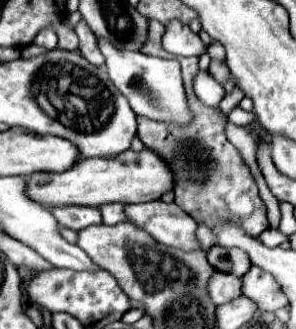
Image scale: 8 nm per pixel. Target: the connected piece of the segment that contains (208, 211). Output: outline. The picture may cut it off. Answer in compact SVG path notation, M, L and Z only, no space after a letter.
M149 20L149 40L145 40L145 48L141 48L141 52L159 56L159 58L177 58L181 62L183 84L189 96L189 108L193 112L193 120L189 124L165 124L165 122L149 120L145 116L137 116L139 118L137 136L141 138L145 148L157 152L157 156L165 160L165 164L175 176L175 184L173 184L175 204L183 208L195 222L205 224L207 228L213 228L217 220L237 220L237 224L241 224L241 228L245 228L249 236L259 236L265 228L269 228L267 208L259 196L257 182L249 166L243 162L239 150L225 136L227 116L221 114L217 108L211 108L199 102L199 98L193 92L193 78L199 72L197 68L199 60L167 54L161 46L163 32L165 32L165 26L161 22Z

